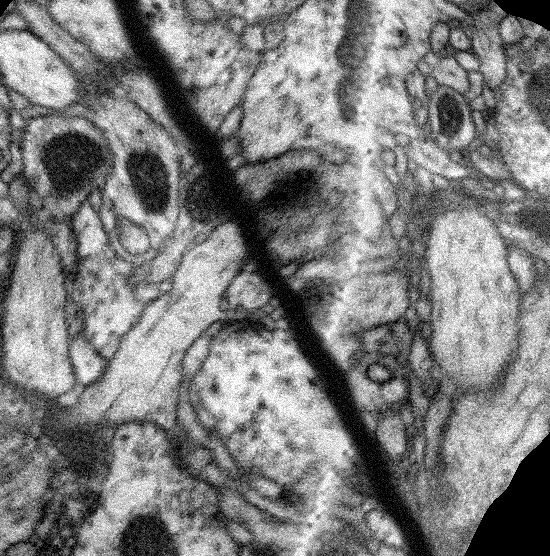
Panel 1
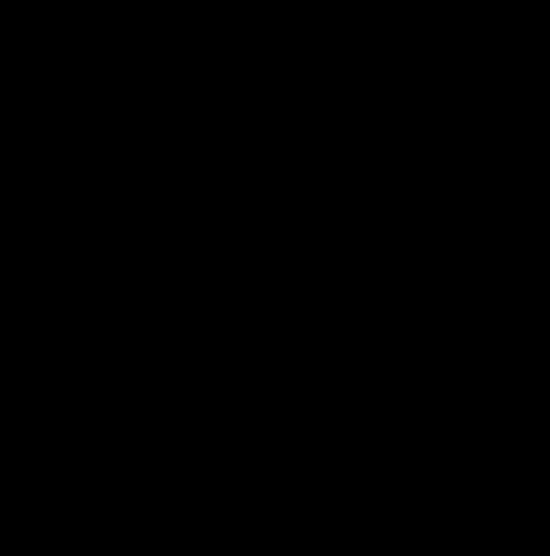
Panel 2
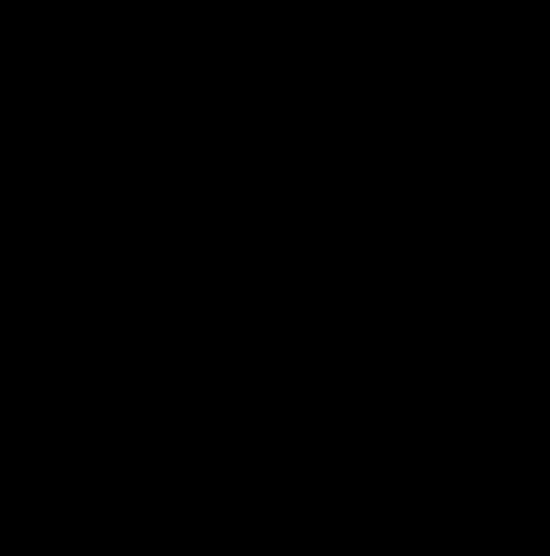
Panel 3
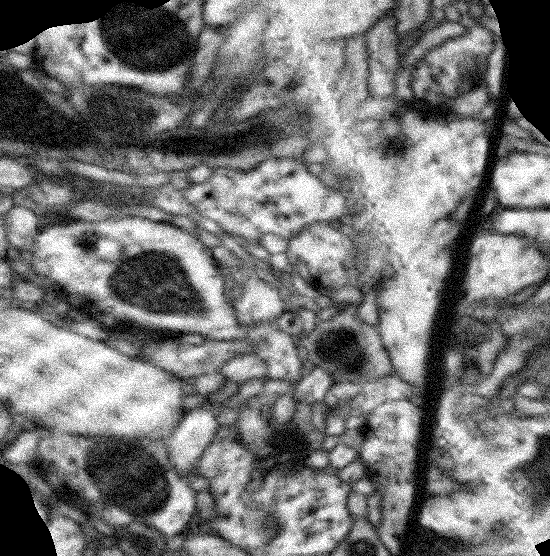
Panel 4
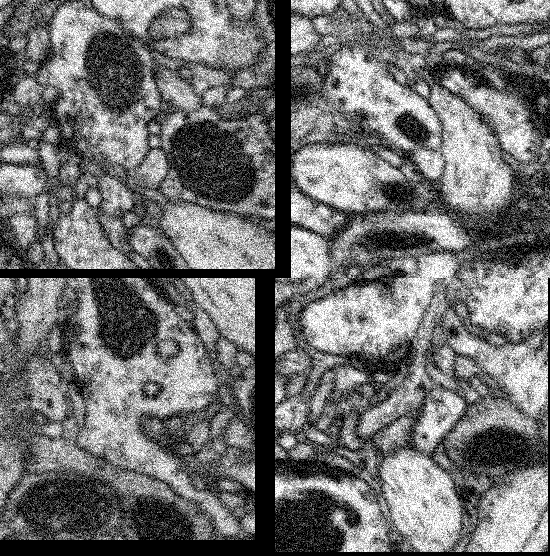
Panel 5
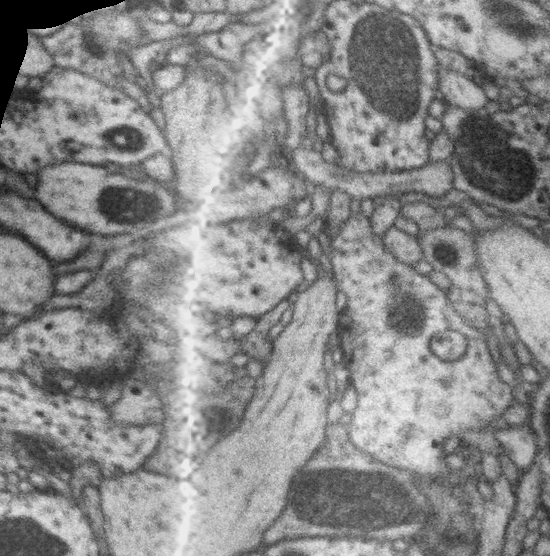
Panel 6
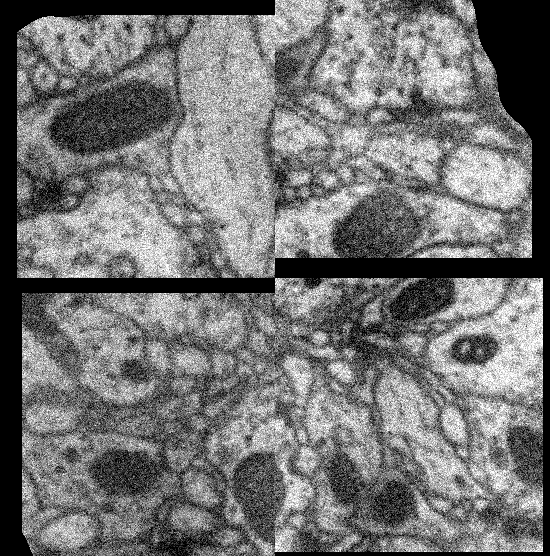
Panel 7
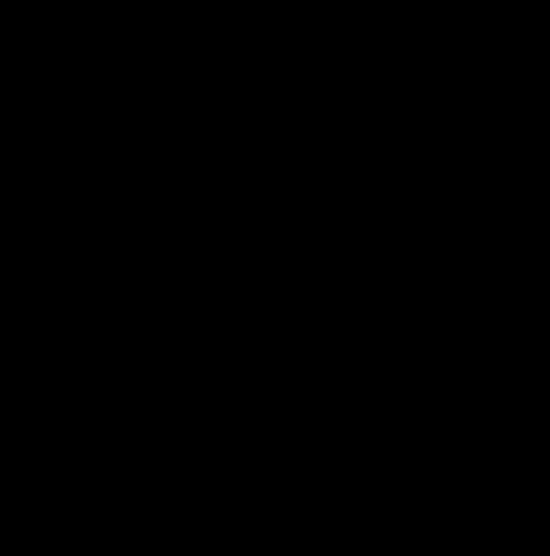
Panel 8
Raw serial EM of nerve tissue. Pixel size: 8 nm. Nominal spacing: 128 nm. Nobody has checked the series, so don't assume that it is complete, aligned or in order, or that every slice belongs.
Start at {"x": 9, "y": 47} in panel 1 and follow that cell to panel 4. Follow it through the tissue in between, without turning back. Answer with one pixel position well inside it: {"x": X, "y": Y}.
{"x": 525, "y": 179}

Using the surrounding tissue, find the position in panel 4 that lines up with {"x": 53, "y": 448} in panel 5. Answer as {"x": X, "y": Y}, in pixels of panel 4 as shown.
{"x": 170, "y": 160}

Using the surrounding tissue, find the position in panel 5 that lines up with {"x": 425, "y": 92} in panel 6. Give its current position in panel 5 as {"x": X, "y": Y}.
{"x": 152, "y": 107}

